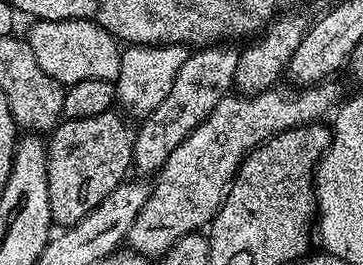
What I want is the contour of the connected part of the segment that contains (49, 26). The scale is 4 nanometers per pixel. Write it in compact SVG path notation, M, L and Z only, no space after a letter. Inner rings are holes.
M40 19L31 22L28 42L40 69L63 85L76 81L114 81L120 73L123 48L103 27L87 19Z

